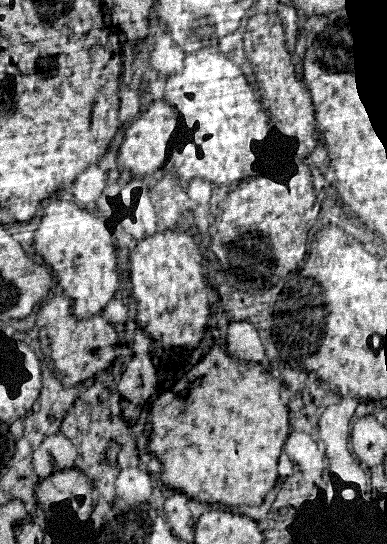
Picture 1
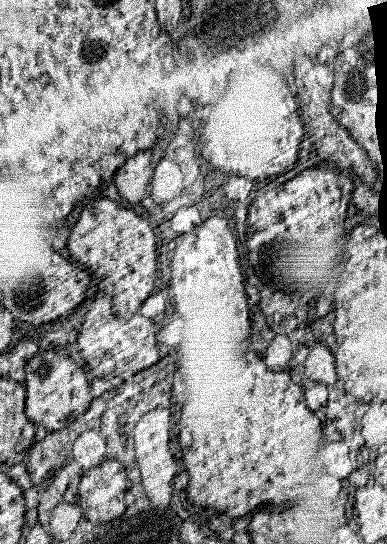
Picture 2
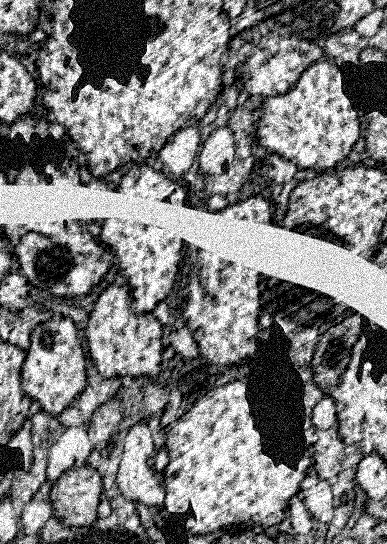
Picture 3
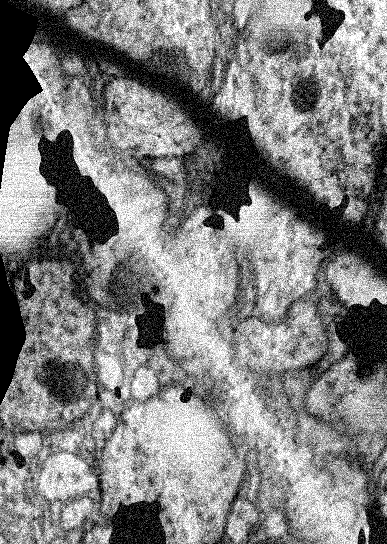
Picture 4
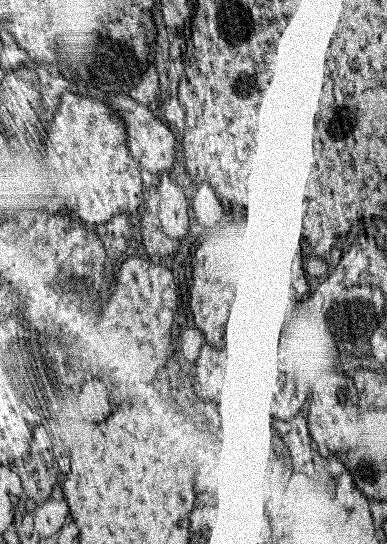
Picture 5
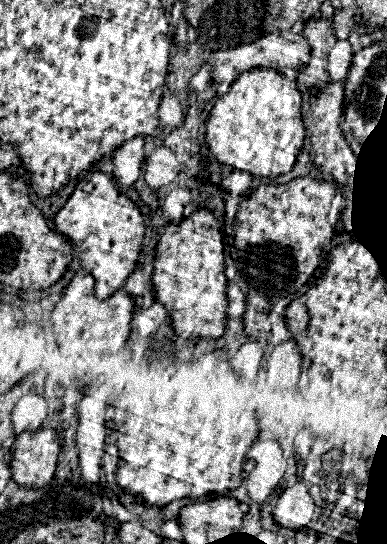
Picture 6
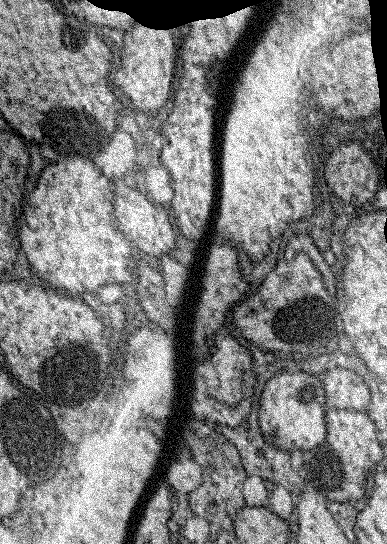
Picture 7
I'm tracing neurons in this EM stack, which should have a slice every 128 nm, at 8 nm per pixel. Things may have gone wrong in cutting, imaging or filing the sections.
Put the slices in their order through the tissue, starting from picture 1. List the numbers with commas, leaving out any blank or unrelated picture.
1, 7, 5, 3, 2, 6, 4

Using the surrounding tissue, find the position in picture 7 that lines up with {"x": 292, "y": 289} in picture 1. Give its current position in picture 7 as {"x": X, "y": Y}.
{"x": 32, "y": 404}

